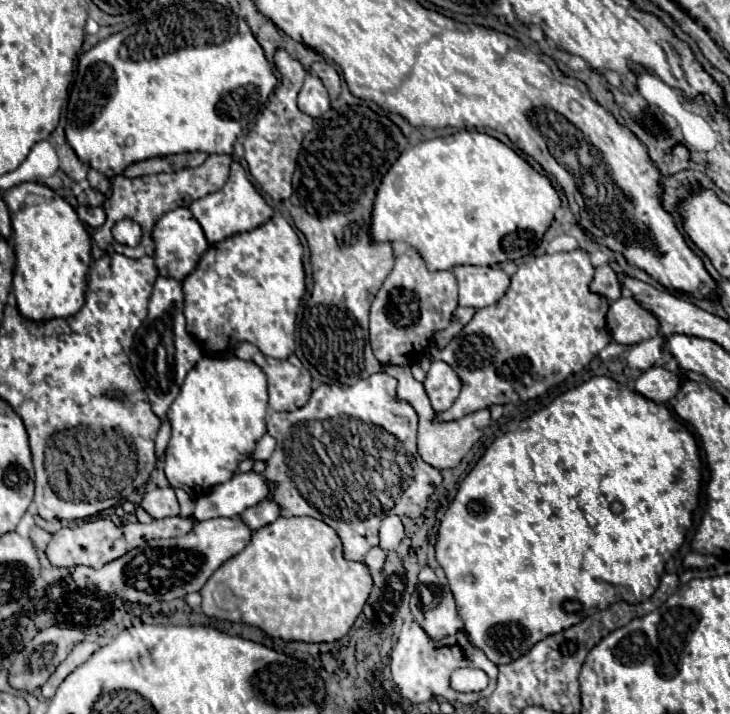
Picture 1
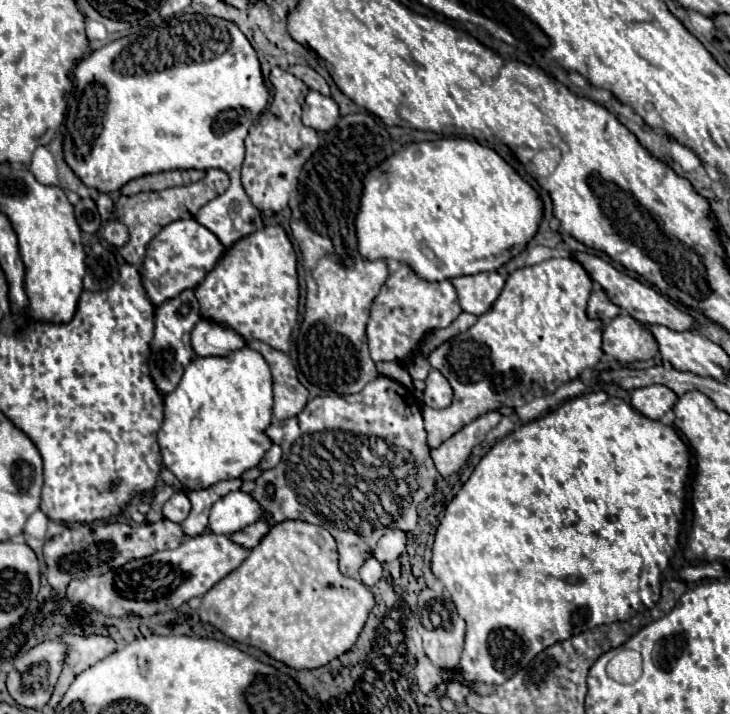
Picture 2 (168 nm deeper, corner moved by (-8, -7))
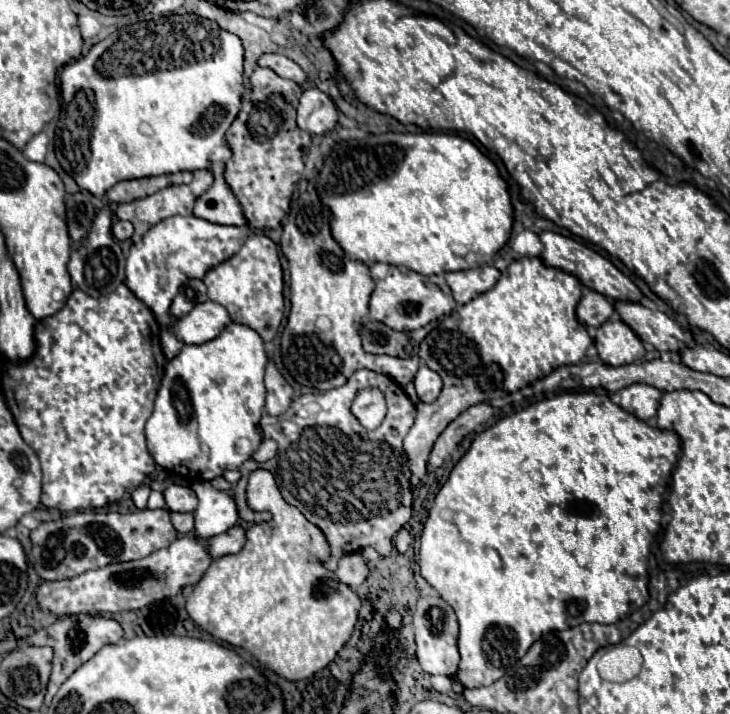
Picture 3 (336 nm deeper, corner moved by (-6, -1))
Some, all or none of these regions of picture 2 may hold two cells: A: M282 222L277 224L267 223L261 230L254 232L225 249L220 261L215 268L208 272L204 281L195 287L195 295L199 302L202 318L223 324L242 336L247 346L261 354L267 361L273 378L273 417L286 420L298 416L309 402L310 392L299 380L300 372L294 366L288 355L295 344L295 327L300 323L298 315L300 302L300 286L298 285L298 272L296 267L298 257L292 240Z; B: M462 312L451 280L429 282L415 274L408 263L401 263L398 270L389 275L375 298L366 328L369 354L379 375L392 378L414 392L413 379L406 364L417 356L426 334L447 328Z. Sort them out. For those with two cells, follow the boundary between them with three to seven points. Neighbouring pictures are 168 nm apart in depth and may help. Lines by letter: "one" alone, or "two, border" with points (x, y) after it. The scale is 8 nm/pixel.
A: two, border (246, 342), (253, 338), (258, 339), (287, 353)
B: two, border (376, 363), (378, 361), (395, 360), (405, 364)

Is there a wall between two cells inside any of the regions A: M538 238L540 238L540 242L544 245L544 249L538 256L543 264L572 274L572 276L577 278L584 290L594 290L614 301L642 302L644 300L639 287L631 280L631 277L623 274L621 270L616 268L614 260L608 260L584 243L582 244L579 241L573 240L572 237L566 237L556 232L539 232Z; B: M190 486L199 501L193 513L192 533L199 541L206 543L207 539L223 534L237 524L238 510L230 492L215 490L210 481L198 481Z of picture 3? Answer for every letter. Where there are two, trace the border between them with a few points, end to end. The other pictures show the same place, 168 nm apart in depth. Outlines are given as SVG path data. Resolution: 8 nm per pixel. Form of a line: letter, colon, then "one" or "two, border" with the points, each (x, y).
A: one
B: one

